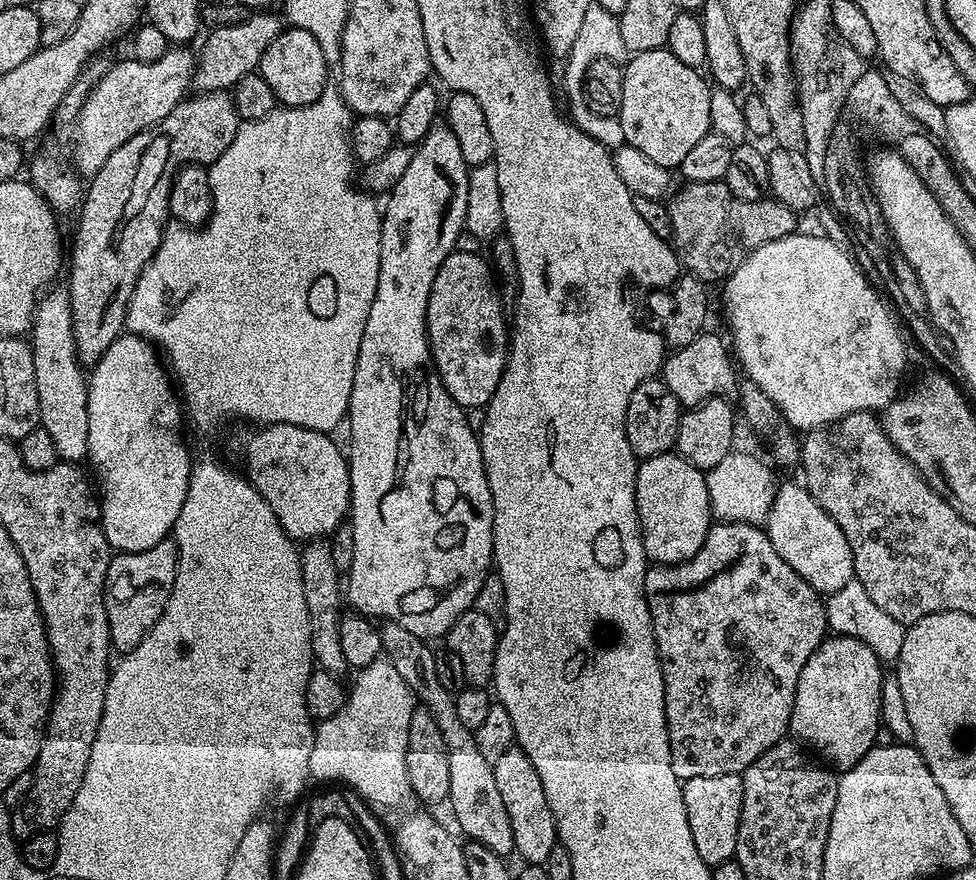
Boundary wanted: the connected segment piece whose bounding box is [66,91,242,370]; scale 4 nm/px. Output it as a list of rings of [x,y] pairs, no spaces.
[[[227,91],[202,92],[189,95],[181,100],[178,106],[174,106],[174,110],[170,110],[170,114],[166,114],[166,118],[162,118],[162,122],[158,122],[154,126],[134,134],[134,138],[130,138],[130,142],[122,142],[122,146],[118,146],[118,150],[114,150],[114,154],[110,154],[110,158],[106,158],[106,162],[102,162],[102,166],[87,181],[86,191],[83,193],[82,203],[78,209],[80,221],[76,224],[76,237],[72,240],[72,252],[70,248],[72,269],[69,270],[68,281],[66,281],[68,297],[70,298],[70,314],[72,315],[72,325],[74,326],[74,346],[76,347],[76,356],[80,359],[81,368],[91,370],[102,358],[102,354],[106,354],[110,342],[117,340],[125,331],[128,310],[134,294],[134,286],[138,282],[142,270],[148,265],[150,258],[158,250],[160,240],[164,236],[165,227],[170,220],[168,199],[170,198],[170,186],[173,178],[176,177],[177,170],[183,168],[186,164],[212,165],[226,150],[226,146],[230,146],[230,142],[234,142],[234,134],[240,128],[241,123],[240,117],[236,115],[236,101]]]

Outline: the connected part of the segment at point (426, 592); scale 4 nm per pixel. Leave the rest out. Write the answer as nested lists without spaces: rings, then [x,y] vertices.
[[[436,122],[429,129],[428,133],[424,135],[423,140],[420,141],[418,147],[413,151],[410,158],[410,166],[406,166],[406,170],[402,174],[402,178],[398,178],[398,182],[392,187],[391,192],[387,193],[385,203],[382,208],[382,219],[380,222],[380,237],[382,238],[382,250],[380,251],[380,265],[378,266],[378,286],[374,290],[374,302],[370,306],[370,314],[366,314],[366,326],[362,330],[362,346],[358,346],[358,362],[354,370],[354,382],[350,390],[350,402],[348,403],[348,415],[346,417],[346,429],[348,428],[348,448],[346,444],[346,455],[348,458],[348,473],[350,474],[350,498],[352,503],[350,505],[350,523],[354,530],[354,562],[348,567],[346,573],[346,600],[353,604],[355,611],[359,615],[367,618],[375,618],[374,616],[381,616],[379,619],[384,622],[391,622],[398,626],[406,626],[406,630],[410,630],[410,634],[419,636],[421,638],[429,638],[428,636],[443,637],[449,630],[450,626],[454,626],[454,622],[463,612],[469,611],[475,602],[475,596],[478,590],[482,589],[484,580],[490,573],[494,561],[492,558],[492,527],[494,526],[494,506],[492,505],[492,495],[490,494],[490,486],[486,478],[486,470],[482,462],[482,450],[480,449],[480,438],[474,424],[468,421],[469,413],[461,408],[458,402],[454,402],[454,398],[450,398],[450,394],[446,390],[446,386],[442,386],[440,377],[433,371],[434,365],[432,362],[432,352],[428,349],[428,327],[426,326],[426,310],[430,302],[430,286],[434,284],[434,274],[438,272],[438,266],[442,266],[442,262],[446,262],[446,258],[454,251],[455,242],[458,239],[460,231],[464,230],[464,219],[466,218],[466,186],[468,185],[468,170],[469,164],[462,158],[462,150],[458,150],[458,138],[454,138],[452,129],[448,127],[447,123]]]

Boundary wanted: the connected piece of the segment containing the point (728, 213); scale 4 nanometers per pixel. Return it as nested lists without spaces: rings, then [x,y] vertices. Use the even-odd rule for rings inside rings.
[[[723,180],[685,183],[683,187],[667,201],[674,247],[683,271],[702,281],[727,280],[758,246],[766,246],[766,242],[797,231],[797,213],[778,199],[743,200],[735,196]]]

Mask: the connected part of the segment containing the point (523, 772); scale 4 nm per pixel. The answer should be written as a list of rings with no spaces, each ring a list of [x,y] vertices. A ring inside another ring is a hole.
[[[513,746],[510,750],[506,750],[506,754],[502,754],[502,758],[498,758],[498,762],[492,764],[494,770],[494,786],[498,786],[499,792],[502,794],[502,803],[506,806],[506,814],[510,816],[510,830],[514,830],[514,852],[518,857],[521,856],[521,861],[524,864],[542,864],[546,862],[546,858],[550,858],[550,850],[554,850],[557,844],[556,838],[556,819],[554,814],[550,814],[550,806],[546,806],[546,793],[542,790],[542,782],[538,779],[538,770],[534,770],[534,762],[530,762],[530,758],[526,758],[526,754],[521,748]]]

